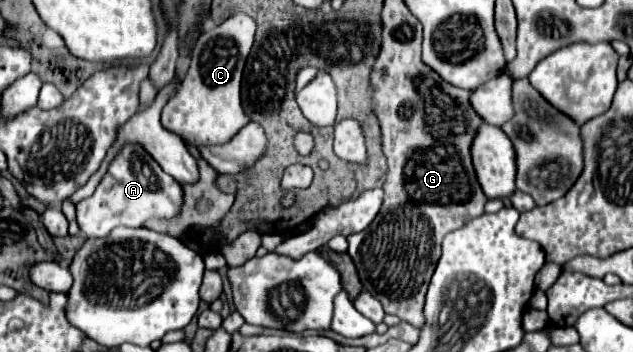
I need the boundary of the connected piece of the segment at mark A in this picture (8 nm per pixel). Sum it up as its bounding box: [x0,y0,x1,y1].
[77,143,183,237]

